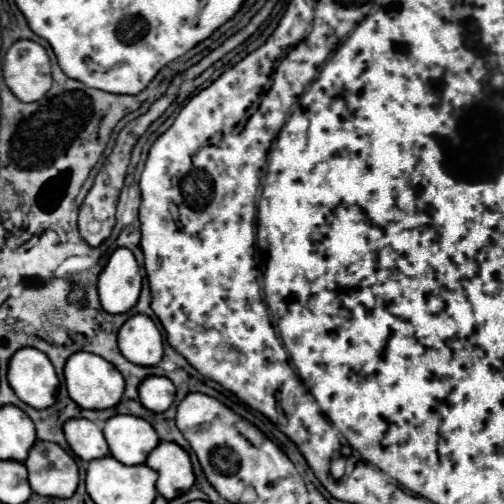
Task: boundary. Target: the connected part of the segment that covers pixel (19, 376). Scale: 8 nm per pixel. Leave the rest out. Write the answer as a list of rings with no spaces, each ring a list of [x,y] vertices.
[[[21,348],[11,356],[7,380],[13,392],[33,408],[49,408],[59,388],[53,364],[37,348]]]

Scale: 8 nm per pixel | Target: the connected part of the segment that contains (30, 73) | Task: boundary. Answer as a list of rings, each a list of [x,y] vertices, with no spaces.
[[[17,40],[3,58],[3,78],[21,102],[37,102],[51,88],[47,52],[33,40]]]

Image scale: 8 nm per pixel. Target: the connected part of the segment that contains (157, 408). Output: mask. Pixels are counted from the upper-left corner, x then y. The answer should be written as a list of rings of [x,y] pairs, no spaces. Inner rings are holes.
[[[147,376],[139,384],[139,398],[151,412],[165,412],[175,400],[175,386],[165,376]]]

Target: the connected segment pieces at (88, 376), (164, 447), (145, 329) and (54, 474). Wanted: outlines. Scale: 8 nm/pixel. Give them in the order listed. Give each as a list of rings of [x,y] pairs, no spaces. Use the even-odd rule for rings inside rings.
[[[75,352],[69,356],[65,362],[65,386],[73,402],[77,402],[81,408],[91,408],[91,410],[103,410],[111,408],[119,402],[125,390],[125,380],[113,364],[107,360],[101,360],[101,356],[93,356],[91,352]]]
[[[161,442],[151,450],[145,464],[159,474],[157,492],[169,500],[187,492],[195,482],[189,454],[179,444]]]
[[[135,314],[119,330],[119,350],[133,364],[155,366],[163,356],[161,332],[149,316]]]
[[[37,440],[25,460],[29,486],[41,496],[69,498],[77,490],[79,472],[75,460],[55,442]]]

